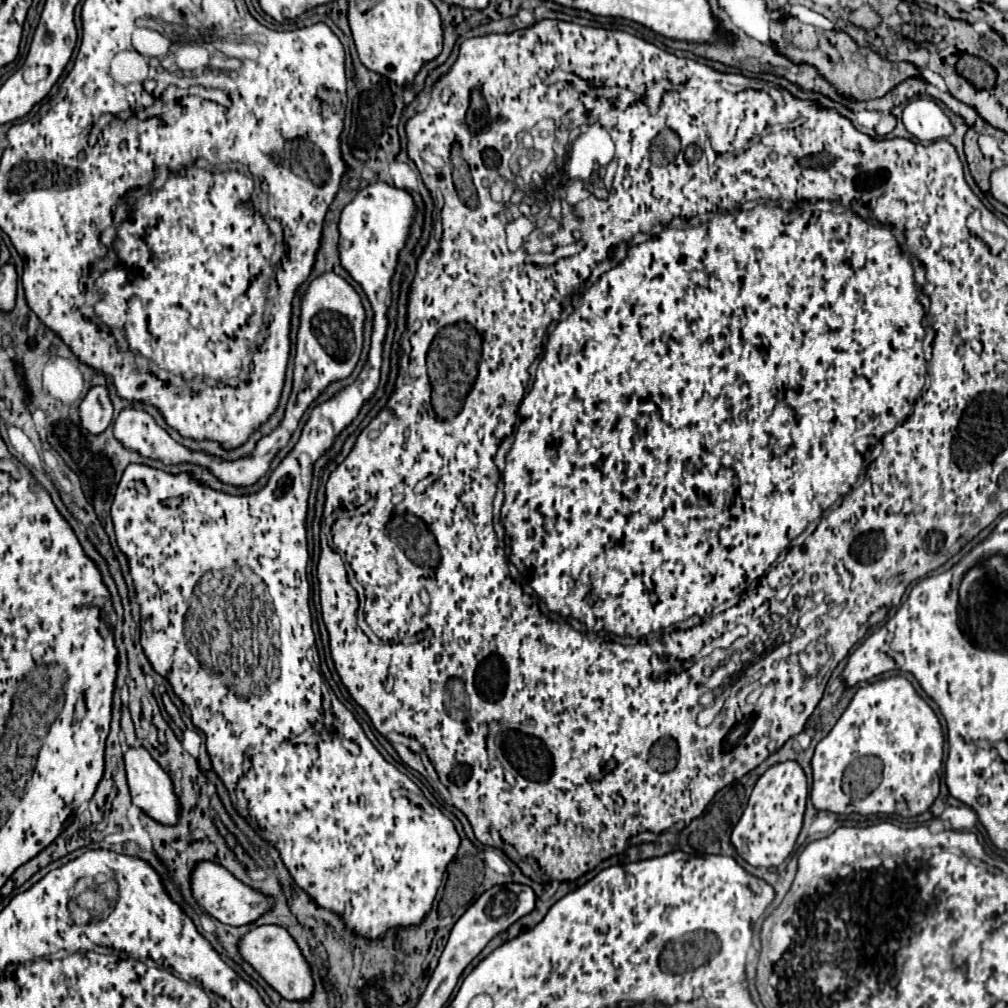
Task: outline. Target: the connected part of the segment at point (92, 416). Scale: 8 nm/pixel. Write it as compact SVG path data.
M104 385L90 387L84 401L80 403L80 419L84 427L94 435L102 433L112 421L112 413L114 413L114 407L112 407L108 389Z

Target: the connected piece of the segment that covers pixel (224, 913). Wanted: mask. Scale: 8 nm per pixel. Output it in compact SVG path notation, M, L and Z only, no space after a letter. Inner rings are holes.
M200 863L194 869L192 893L210 917L218 919L224 925L232 925L232 927L250 925L254 921L258 921L262 915L266 915L268 911L272 911L272 907L274 907L274 899L270 895L264 895L264 893L244 885L232 873L228 873L224 867L216 865L216 863Z

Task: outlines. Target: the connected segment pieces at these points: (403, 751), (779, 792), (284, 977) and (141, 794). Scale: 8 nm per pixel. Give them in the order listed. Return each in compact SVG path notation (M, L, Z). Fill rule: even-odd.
M394 743L394 749L396 749L396 751L398 751L398 755L404 759L404 763L406 763L406 765L416 767L420 773L424 773L424 775L426 775L426 769L424 769L424 765L422 765L422 761L420 761L420 755L418 755L418 753L414 753L412 749L408 749L406 745L400 745L400 743Z
M784 761L770 767L754 785L740 821L732 829L732 845L738 855L754 867L778 867L794 849L802 829L802 817L808 799L808 779L796 761Z
M260 925L252 927L250 933L240 941L242 957L264 977L264 981L276 989L286 1001L310 1001L314 995L314 979L312 969L306 963L300 947L290 937L284 927L276 925Z
M132 747L124 755L126 761L126 777L132 793L132 803L140 807L148 817L152 817L160 825L176 825L180 821L180 799L174 793L174 785L170 775L152 759L152 755L144 747Z

